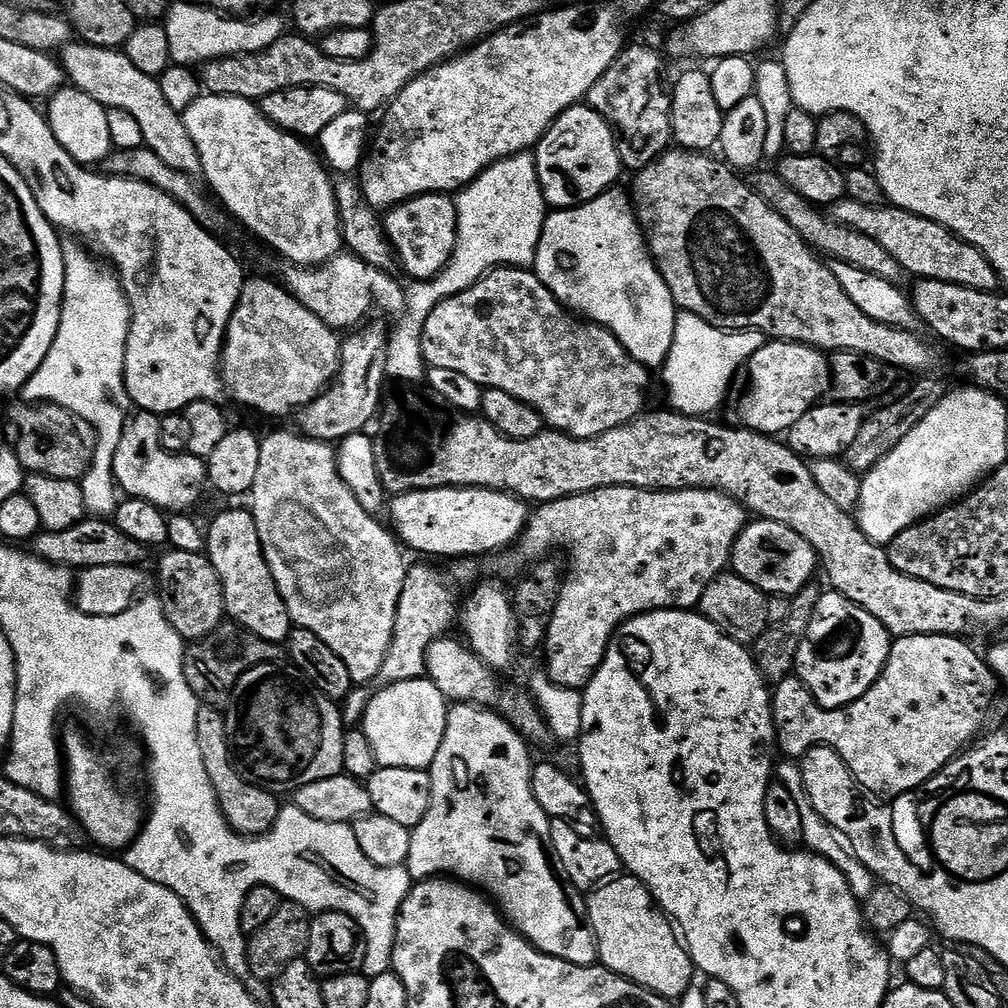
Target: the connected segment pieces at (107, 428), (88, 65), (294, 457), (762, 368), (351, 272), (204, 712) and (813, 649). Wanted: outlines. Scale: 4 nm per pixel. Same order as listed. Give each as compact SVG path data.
M72 243L76 244L63 245L64 304L60 307L58 334L42 366L38 366L36 373L24 384L22 396L28 402L56 404L72 413L77 421L92 424L100 441L94 444L82 487L89 513L108 518L115 513L118 503L112 463L126 423L123 404L129 403L124 391L124 359L132 308L117 273L91 251L88 253L83 243Z
M72 42L63 49L62 55L64 75L71 87L90 94L90 98L94 98L94 102L98 102L103 108L117 108L134 114L134 118L138 118L138 127L142 129L144 147L158 154L158 158L162 158L162 162L166 162L170 170L184 172L193 178L201 175L194 138L190 138L186 130L183 115L176 112L170 102L166 102L157 77L142 74L142 70L138 70L138 66L130 62L123 50L115 48L99 48L93 44Z
M272 432L260 441L258 475L250 493L250 511L257 524L258 538L293 625L318 634L346 662L353 685L368 686L379 677L386 650L390 648L398 598L409 565L404 564L405 553L397 537L385 525L384 529L377 517L362 510L350 486L340 477L336 468L337 449L331 443L292 432Z
M769 339L748 361L747 372L748 393L740 400L739 423L752 432L763 432L765 436L773 438L787 433L788 428L794 426L794 422L798 422L802 414L806 414L806 410L825 399L826 393L832 387L832 365L829 357L821 349L789 340Z
M341 254L327 260L325 264L318 264L315 268L306 268L303 266L292 266L287 269L289 272L282 279L283 287L291 292L293 298L298 302L302 302L302 306L306 306L306 310L310 310L318 317L323 324L327 324L333 330L341 330L340 328L355 329L357 326L365 323L364 315L377 304L384 312L389 312L393 318L399 317L404 310L404 293L405 289L400 288L399 279L395 275L382 273L370 266L366 261L362 261L353 254Z
M201 703L196 723L198 750L202 750L202 762L206 762L206 774L210 774L210 782L214 786L220 813L226 818L228 825L242 836L261 836L274 826L282 804L281 801L276 801L279 800L277 793L254 786L236 769L232 750L228 747L224 717L225 713L219 707Z
M828 590L821 595L818 606L814 606L814 614L806 626L806 634L802 634L802 642L798 646L798 658L796 659L795 675L814 694L814 698L824 708L844 708L848 704L853 704L882 674L882 670L888 661L888 655L892 649L893 637L862 606L850 602L842 594Z

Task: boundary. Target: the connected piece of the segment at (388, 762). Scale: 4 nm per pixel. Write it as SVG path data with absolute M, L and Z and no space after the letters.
M427 678L419 680L407 680L406 682L398 682L397 684L386 684L377 687L377 692L374 691L368 697L368 705L364 707L362 713L362 731L369 744L372 747L373 754L376 756L376 763L381 768L389 768L390 766L402 766L403 768L422 768L425 770L431 769L434 758L438 754L438 746L442 746L442 738L446 734L446 722L448 721L448 710L450 707L449 701L445 700L442 690L438 690L438 686L434 686L434 682Z

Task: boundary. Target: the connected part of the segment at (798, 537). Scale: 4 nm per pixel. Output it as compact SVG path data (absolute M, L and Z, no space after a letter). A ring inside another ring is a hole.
M753 519L744 525L736 544L732 548L731 571L772 596L793 597L807 584L813 583L812 576L818 572L818 557L810 542L802 534L794 534L790 526L782 526L773 520Z

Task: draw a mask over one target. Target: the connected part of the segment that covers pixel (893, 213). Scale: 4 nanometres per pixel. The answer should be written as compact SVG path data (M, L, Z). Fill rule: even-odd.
M847 198L834 205L834 219L862 234L870 234L874 242L878 242L888 253L894 254L894 258L898 258L909 277L950 282L983 292L994 292L1001 287L1000 276L984 254L938 222L915 216L901 208L862 206L862 202Z

